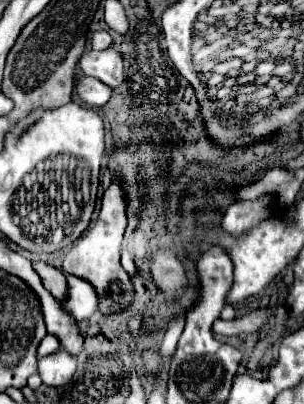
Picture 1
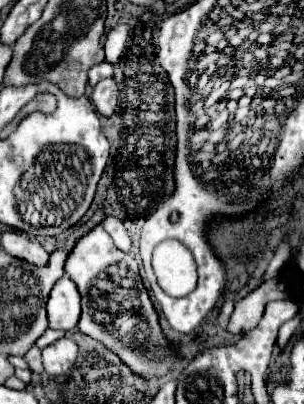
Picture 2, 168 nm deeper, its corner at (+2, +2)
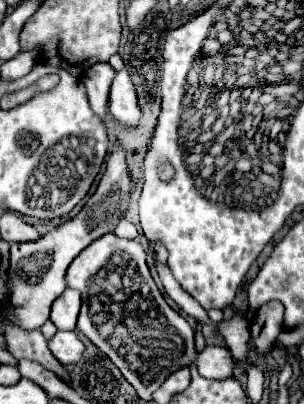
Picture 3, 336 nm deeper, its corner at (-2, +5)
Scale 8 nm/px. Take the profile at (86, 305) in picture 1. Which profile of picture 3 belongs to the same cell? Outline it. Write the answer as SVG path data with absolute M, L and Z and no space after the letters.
M67 288L51 306L51 322L59 330L75 330L79 306L81 306L79 292L73 292L71 288Z

